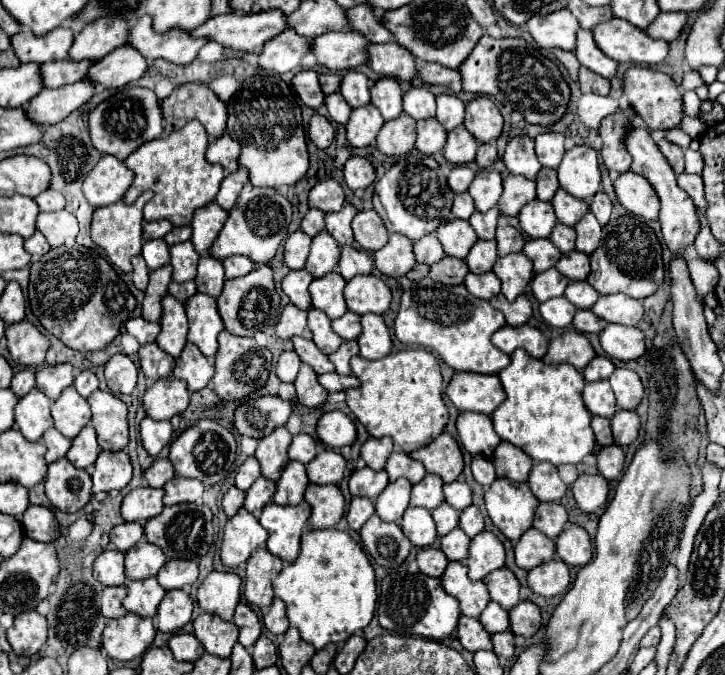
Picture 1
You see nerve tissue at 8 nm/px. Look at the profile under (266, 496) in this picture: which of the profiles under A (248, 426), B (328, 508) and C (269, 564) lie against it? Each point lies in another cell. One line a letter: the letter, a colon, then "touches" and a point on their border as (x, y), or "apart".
A: apart
B: apart
C: apart

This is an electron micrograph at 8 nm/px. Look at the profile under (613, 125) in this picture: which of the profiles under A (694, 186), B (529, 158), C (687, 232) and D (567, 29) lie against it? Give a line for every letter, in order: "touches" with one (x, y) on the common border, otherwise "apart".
A: apart
B: apart
C: touches (626, 148)
D: apart

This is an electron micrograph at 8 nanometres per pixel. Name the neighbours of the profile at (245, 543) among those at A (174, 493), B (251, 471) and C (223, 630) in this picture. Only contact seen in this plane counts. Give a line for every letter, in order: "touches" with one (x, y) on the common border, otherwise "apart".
A: apart
B: apart
C: apart

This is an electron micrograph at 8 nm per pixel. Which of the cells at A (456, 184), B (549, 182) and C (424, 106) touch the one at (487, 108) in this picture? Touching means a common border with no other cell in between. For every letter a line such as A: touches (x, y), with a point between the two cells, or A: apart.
A: apart
B: apart
C: apart

